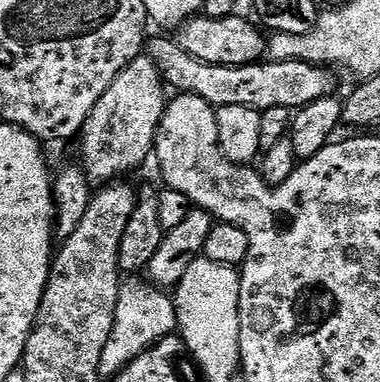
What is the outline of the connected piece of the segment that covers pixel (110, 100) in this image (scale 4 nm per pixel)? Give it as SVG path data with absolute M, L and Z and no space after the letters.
M141 54L134 62L127 64L114 78L114 82L98 98L94 110L86 118L83 129L78 137L80 152L84 155L82 167L88 173L89 180L93 182L112 182L117 178L124 178L127 172L132 172L144 159L153 155L156 147L156 131L160 129L160 123L164 117L166 107L166 85L160 78L158 66L154 66L152 59L147 54Z

